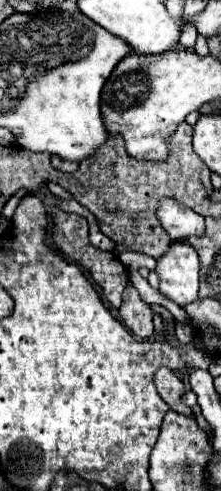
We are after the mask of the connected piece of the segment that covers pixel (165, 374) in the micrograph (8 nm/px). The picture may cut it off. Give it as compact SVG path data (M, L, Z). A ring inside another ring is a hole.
M159 367L157 375L155 375L155 387L161 395L161 399L175 411L181 411L183 415L189 415L189 407L181 401L181 395L185 391L183 381L171 373L167 367Z

